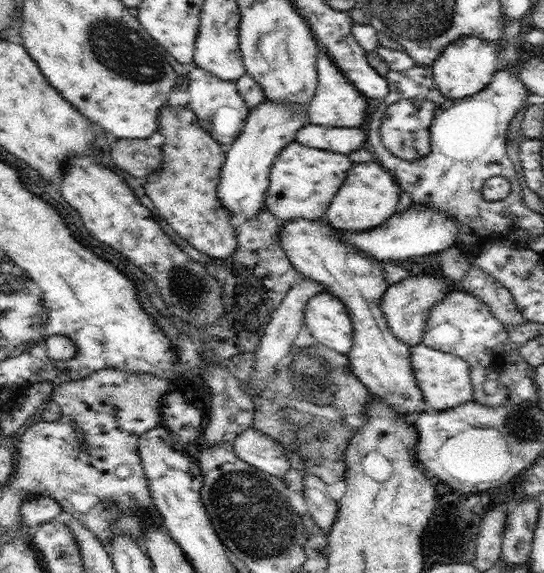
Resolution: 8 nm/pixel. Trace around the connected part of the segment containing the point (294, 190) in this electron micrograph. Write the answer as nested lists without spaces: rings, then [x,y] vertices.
[[[295,138],[295,141],[281,149],[279,157],[273,161],[266,206],[275,217],[285,223],[301,217],[309,217],[309,219],[323,217],[351,167],[353,167],[353,161],[347,155],[305,147],[297,143]]]

